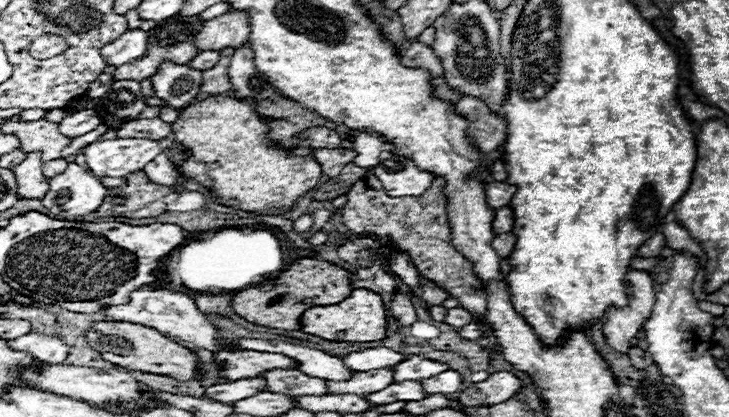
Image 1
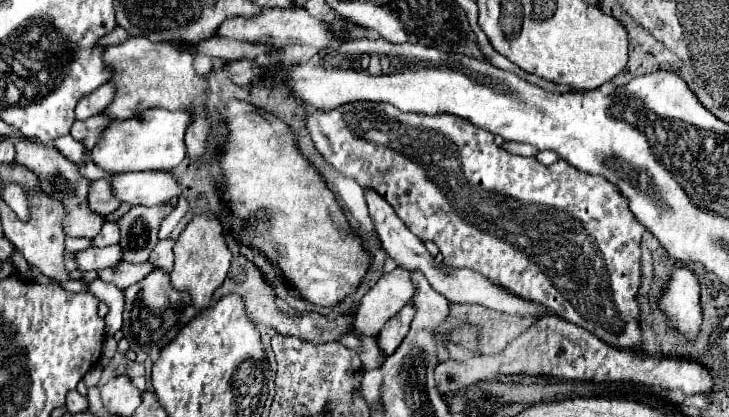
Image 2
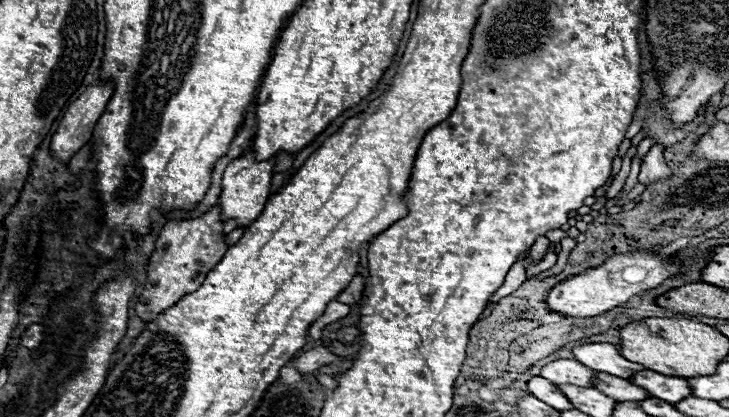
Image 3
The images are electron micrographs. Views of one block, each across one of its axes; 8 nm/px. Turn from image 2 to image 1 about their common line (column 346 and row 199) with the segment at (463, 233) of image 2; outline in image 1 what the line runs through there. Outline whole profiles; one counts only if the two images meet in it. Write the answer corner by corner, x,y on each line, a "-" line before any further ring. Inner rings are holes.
144,170
124,176
126,182
110,188
108,198
96,210
100,216
124,218
154,218
166,212
166,206
180,194
168,186
156,186
148,180

